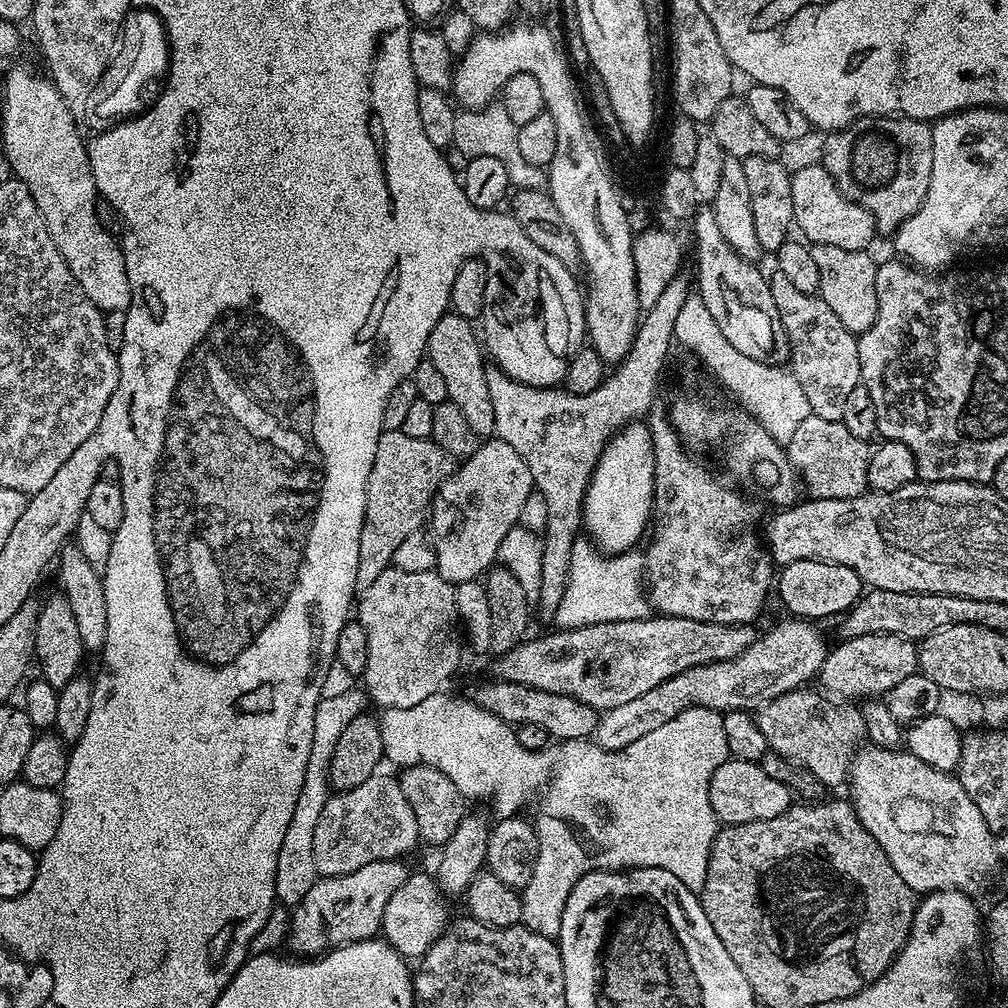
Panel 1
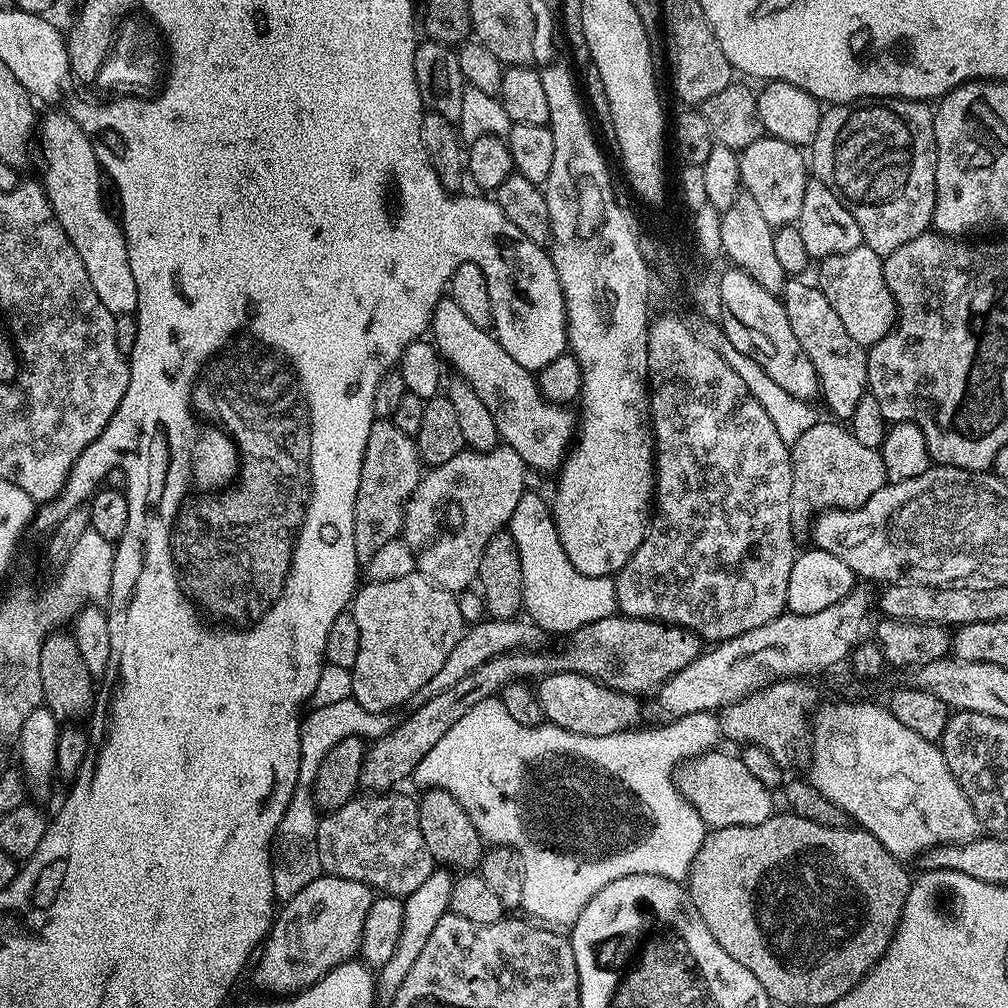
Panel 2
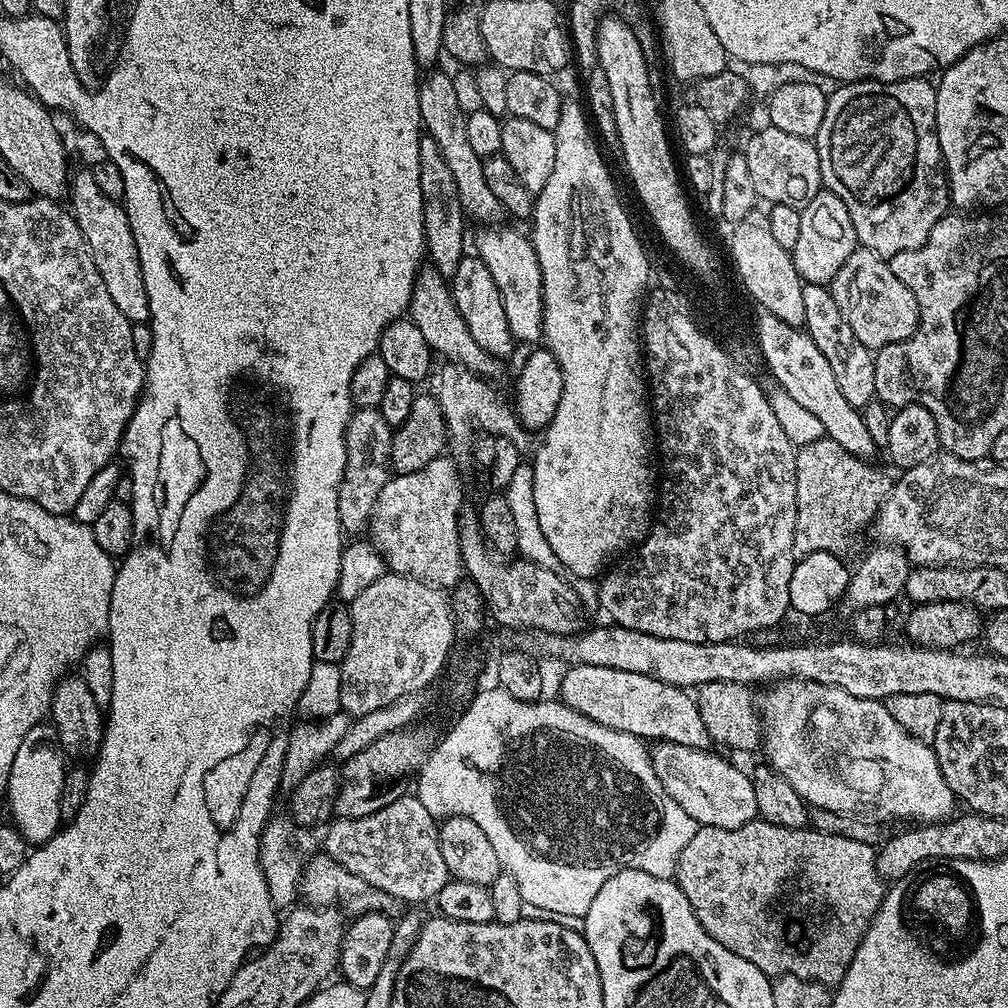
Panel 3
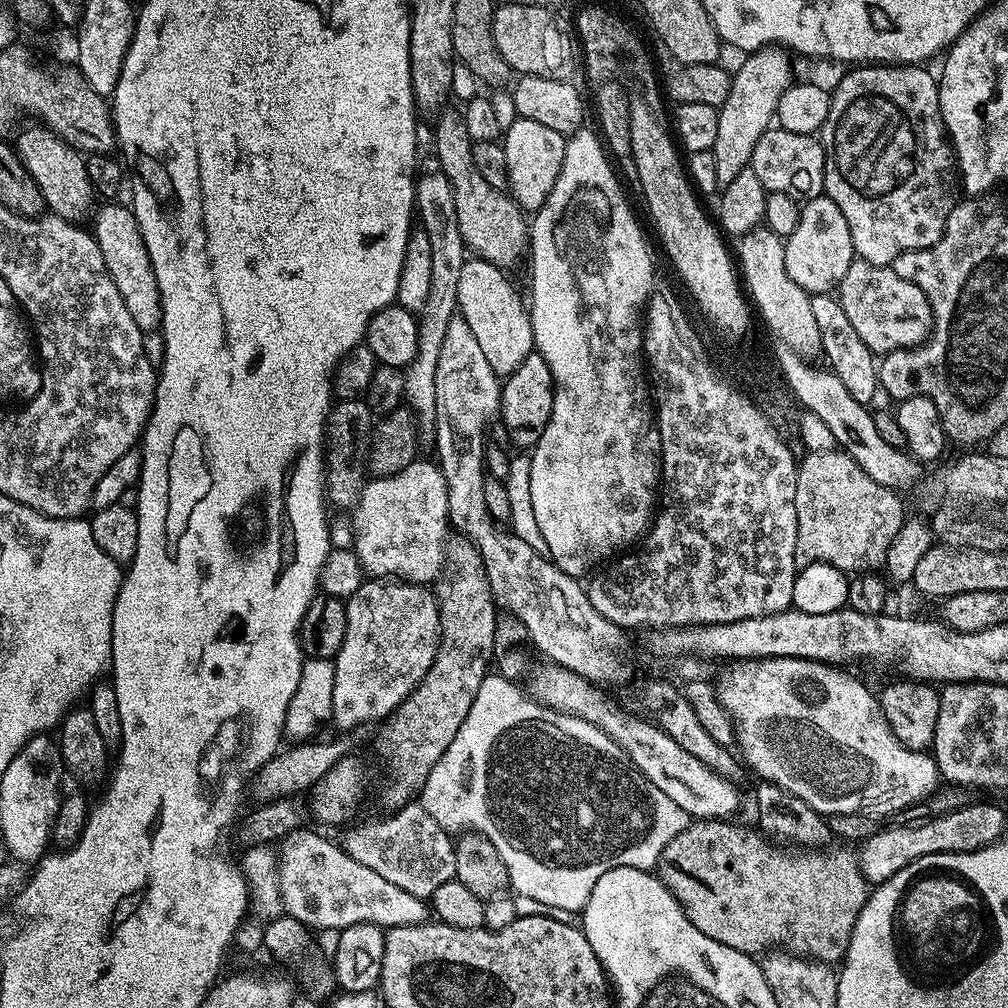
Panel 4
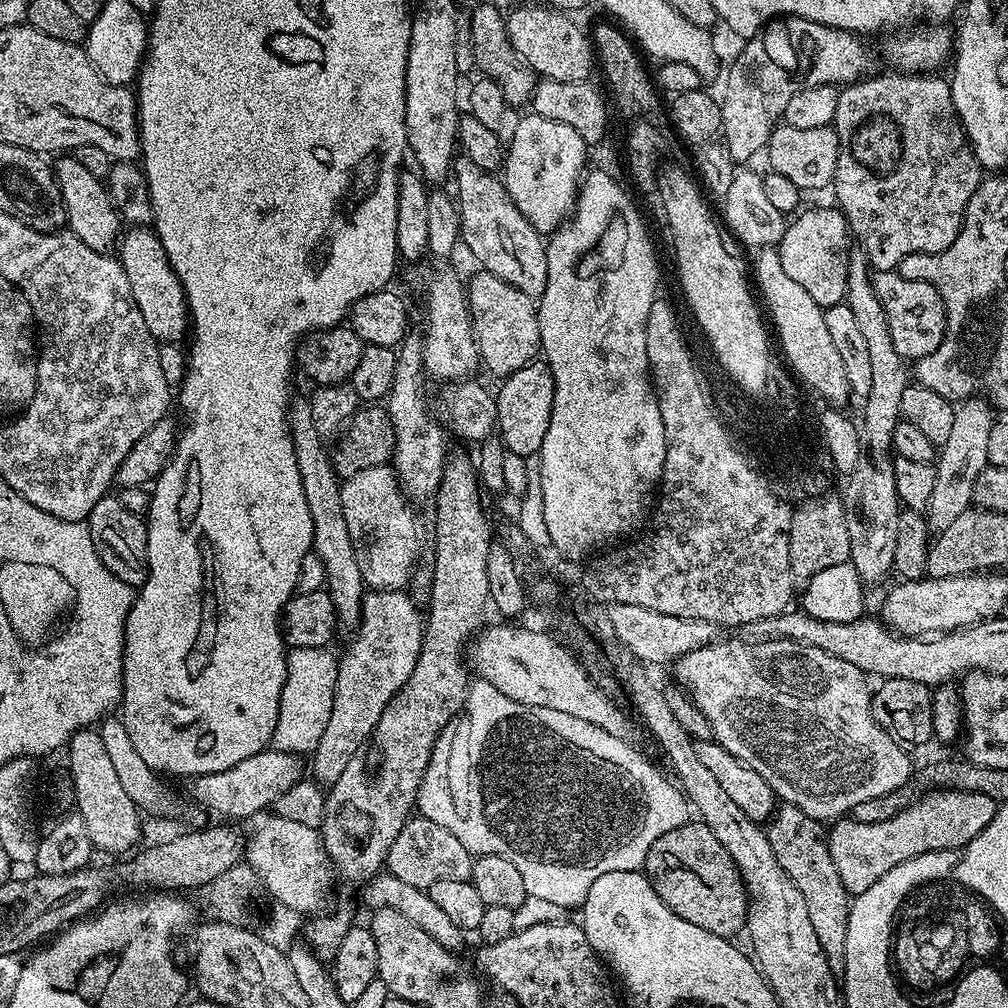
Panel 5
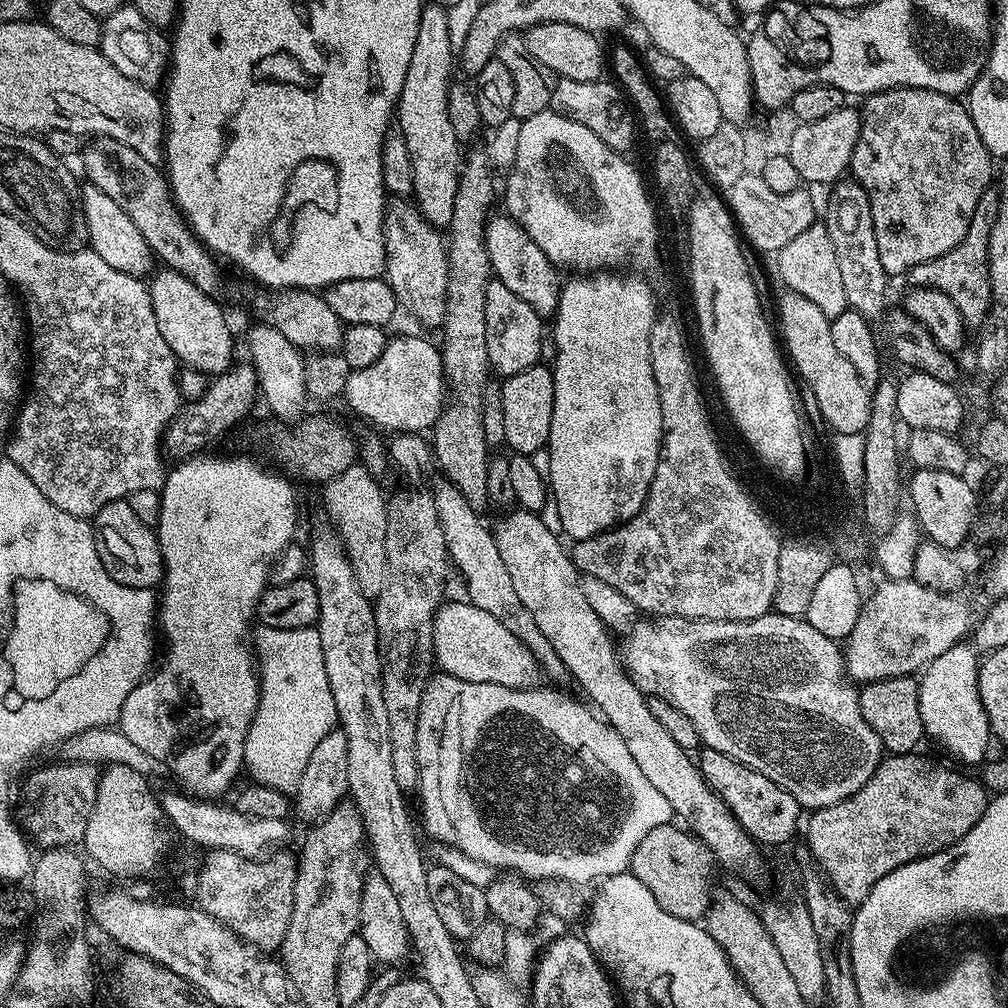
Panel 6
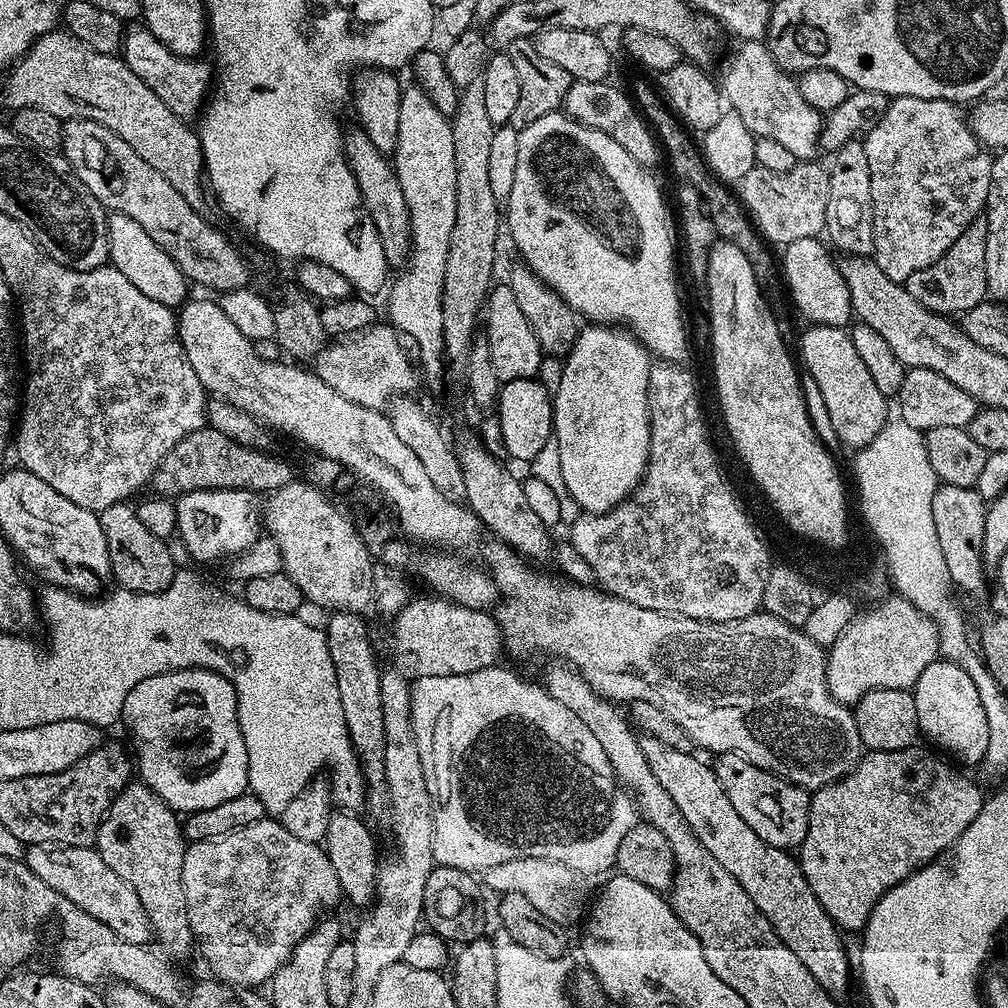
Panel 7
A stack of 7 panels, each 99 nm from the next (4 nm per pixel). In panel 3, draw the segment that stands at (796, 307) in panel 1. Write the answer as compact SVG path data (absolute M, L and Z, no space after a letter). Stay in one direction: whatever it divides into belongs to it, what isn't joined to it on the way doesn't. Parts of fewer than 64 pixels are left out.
M805 284L802 290L802 325L808 337L822 350L830 371L834 373L834 379L838 381L838 390L842 390L846 402L850 402L852 408L863 409L876 399L876 387L874 386L874 366L876 357L873 349L862 346L858 342L854 330L850 330L850 322L842 318L842 310L838 310L838 302L834 302L831 291L822 284Z

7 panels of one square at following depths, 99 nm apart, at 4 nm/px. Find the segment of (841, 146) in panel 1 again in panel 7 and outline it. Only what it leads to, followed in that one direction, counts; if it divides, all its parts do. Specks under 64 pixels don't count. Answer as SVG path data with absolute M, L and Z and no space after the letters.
M897 96L889 99L886 114L882 114L882 118L878 118L878 122L863 137L866 159L870 166L870 189L873 198L873 250L870 256L881 268L882 274L886 274L886 278L899 284L908 281L910 274L914 274L917 270L926 270L926 266L938 262L938 258L942 258L942 254L946 254L946 250L950 250L950 246L954 246L954 242L958 242L962 230L966 230L966 226L970 226L970 222L974 222L974 218L982 215L986 194L990 194L992 156L989 149L985 148L979 138L972 133L971 123L966 119L965 113L963 116L960 111L962 111L961 105L954 104L950 100Z

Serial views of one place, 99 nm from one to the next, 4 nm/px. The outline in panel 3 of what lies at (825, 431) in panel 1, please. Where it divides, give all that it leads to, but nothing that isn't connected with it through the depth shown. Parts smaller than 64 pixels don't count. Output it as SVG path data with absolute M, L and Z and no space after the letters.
M827 438L818 442L810 442L804 448L799 449L796 454L796 521L794 522L794 554L796 557L809 556L815 552L835 552L844 554L844 551L852 544L852 539L863 530L864 527L871 525L875 521L876 516L880 512L880 507L884 504L884 499L888 497L888 491L892 489L893 477L888 477L880 468L875 468L872 462L869 462L863 456L855 456L846 450L842 450L842 446L838 446L838 442Z

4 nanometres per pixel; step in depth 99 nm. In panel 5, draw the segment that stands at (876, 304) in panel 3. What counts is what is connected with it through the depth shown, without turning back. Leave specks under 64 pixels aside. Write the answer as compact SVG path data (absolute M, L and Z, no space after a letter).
M899 271L876 272L871 277L872 286L881 300L889 323L890 341L905 361L915 362L926 354L934 354L946 334L946 310L938 290L930 282L902 278Z

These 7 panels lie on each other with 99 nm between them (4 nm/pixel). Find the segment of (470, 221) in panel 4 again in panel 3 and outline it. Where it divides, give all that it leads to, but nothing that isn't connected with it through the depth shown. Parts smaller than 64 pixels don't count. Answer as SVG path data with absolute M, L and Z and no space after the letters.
M432 72L428 77L423 77L420 80L420 122L423 131L430 137L434 138L434 142L438 142L438 150L442 150L442 158L446 158L446 166L450 166L450 174L454 174L454 183L458 186L458 202L462 202L462 210L464 211L465 217L469 221L477 220L477 225L480 226L496 226L501 223L500 219L505 219L506 213L502 202L498 202L498 198L494 198L494 193L491 192L490 186L486 186L486 178L482 174L482 166L484 165L483 159L478 154L474 154L474 149L470 146L470 141L466 135L466 122L468 121L466 113L462 110L462 106L458 106L458 97L454 91L454 82L452 81L452 76L449 73L444 72Z

